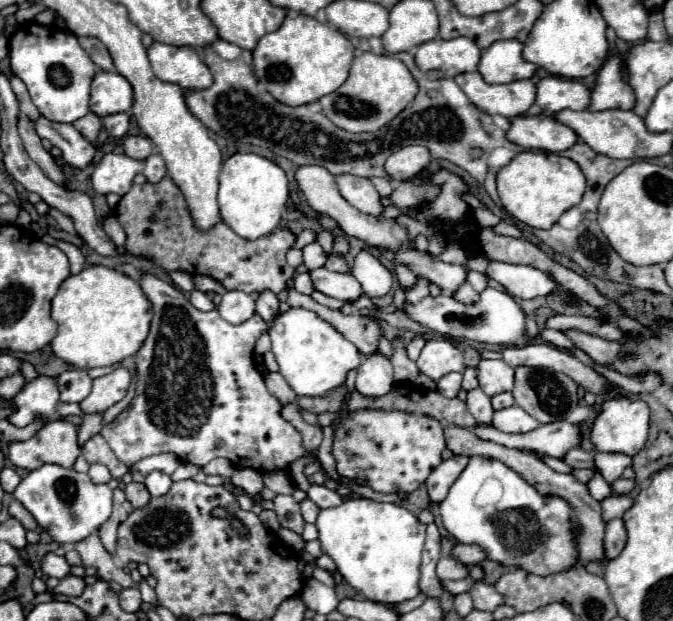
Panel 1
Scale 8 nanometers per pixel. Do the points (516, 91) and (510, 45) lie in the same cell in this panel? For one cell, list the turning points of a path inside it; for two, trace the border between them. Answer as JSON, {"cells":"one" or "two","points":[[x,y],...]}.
{"cells":"two","points":[[478,71],[489,84],[494,85],[510,84],[511,82],[516,82],[517,80],[535,79]]}

